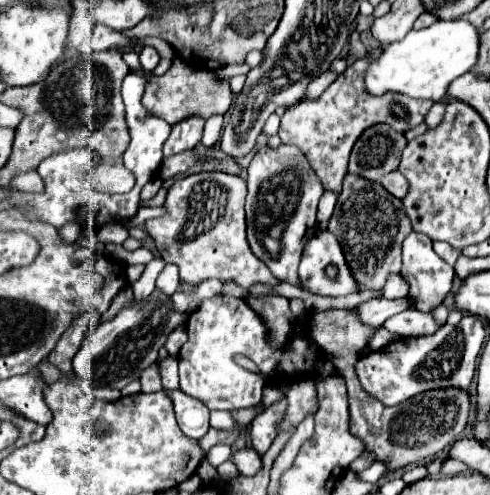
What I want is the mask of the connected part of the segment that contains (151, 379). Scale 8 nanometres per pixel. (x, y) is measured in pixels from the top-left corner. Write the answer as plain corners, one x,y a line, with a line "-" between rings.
154,363
148,369
144,369
144,373
140,377
140,383
142,383
142,391
144,393
160,391
162,389
162,383
160,383
160,365

